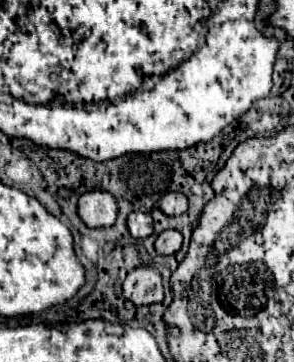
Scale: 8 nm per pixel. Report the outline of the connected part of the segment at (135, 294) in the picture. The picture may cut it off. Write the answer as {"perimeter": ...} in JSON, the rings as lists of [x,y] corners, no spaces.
{"perimeter":[[[137,267],[123,281],[123,297],[135,305],[153,305],[163,301],[163,281],[157,269]]]}

